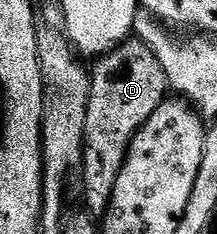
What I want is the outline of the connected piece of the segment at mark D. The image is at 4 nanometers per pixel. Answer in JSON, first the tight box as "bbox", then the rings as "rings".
{"bbox":[82,38,170,216],"rings":[[[130,38],[127,42],[120,43],[110,53],[95,59],[96,67],[91,67],[90,70],[90,96],[88,97],[88,115],[86,116],[86,132],[84,133],[84,164],[82,167],[82,178],[84,174],[84,202],[87,213],[93,216],[102,216],[108,211],[110,200],[114,196],[114,184],[118,184],[118,176],[122,172],[122,164],[128,155],[130,144],[134,140],[134,136],[142,128],[142,124],[146,124],[146,120],[150,116],[154,116],[156,109],[166,101],[166,95],[169,93],[170,87],[167,78],[164,75],[164,70],[160,66],[160,61],[156,59],[156,52],[151,47],[145,45],[140,39]]]}

